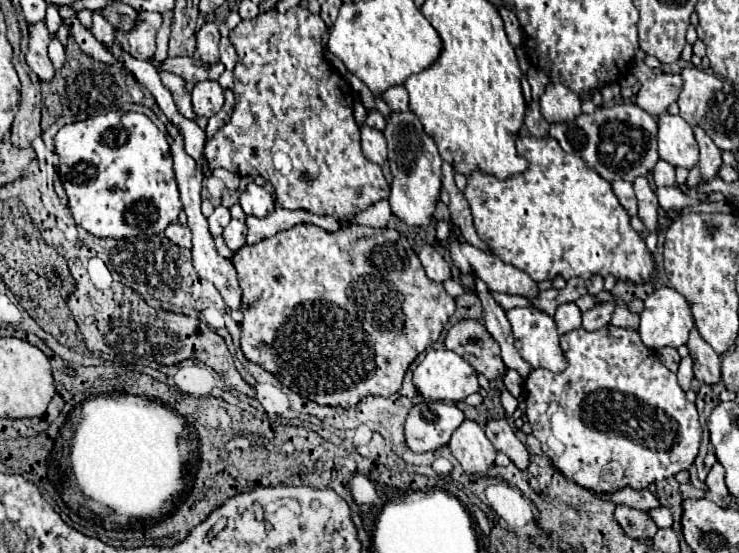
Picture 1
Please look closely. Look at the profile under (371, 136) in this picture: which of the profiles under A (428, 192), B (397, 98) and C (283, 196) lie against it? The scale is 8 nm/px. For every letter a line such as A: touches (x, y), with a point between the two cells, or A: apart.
A: touches (387, 145)
B: apart
C: touches (364, 152)

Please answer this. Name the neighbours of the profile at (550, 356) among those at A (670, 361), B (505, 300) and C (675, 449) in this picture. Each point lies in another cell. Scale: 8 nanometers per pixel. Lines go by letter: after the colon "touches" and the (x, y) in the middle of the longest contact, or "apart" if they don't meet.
A: apart
B: touches (518, 306)
C: touches (564, 357)

